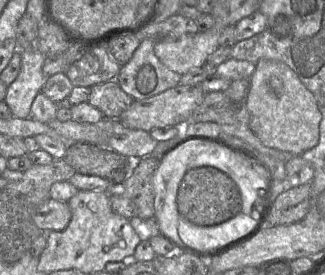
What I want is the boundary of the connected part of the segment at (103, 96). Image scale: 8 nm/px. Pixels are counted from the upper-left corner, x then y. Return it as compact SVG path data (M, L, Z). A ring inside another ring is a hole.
M116 80L91 87L89 103L103 113L107 119L119 119L135 99L125 93Z

